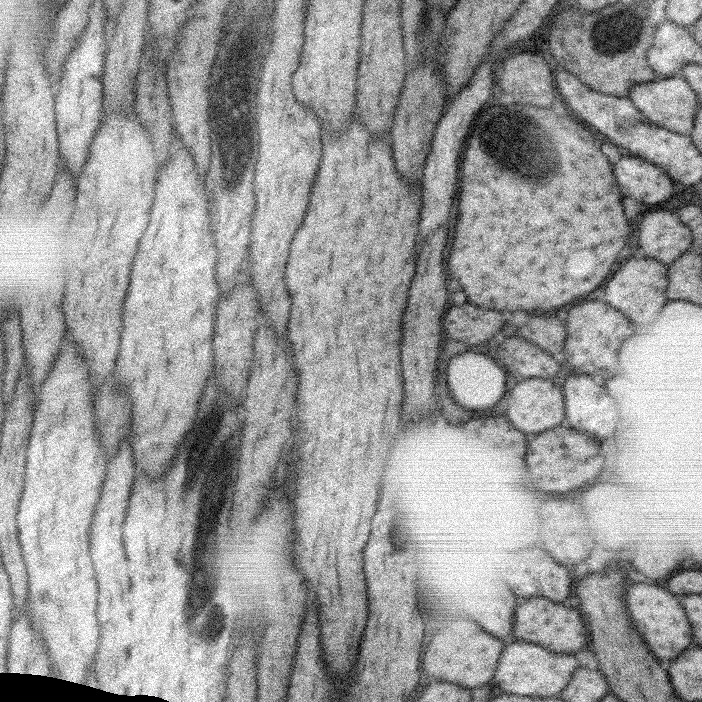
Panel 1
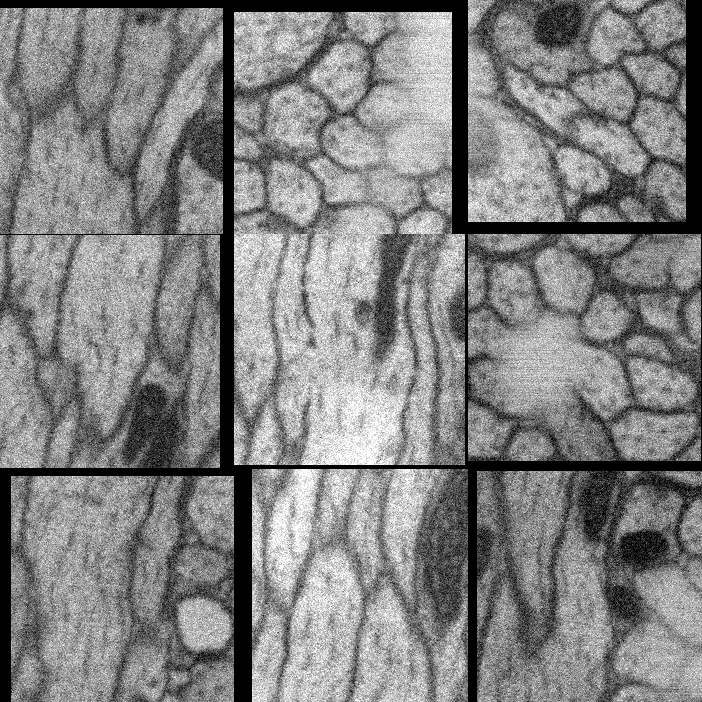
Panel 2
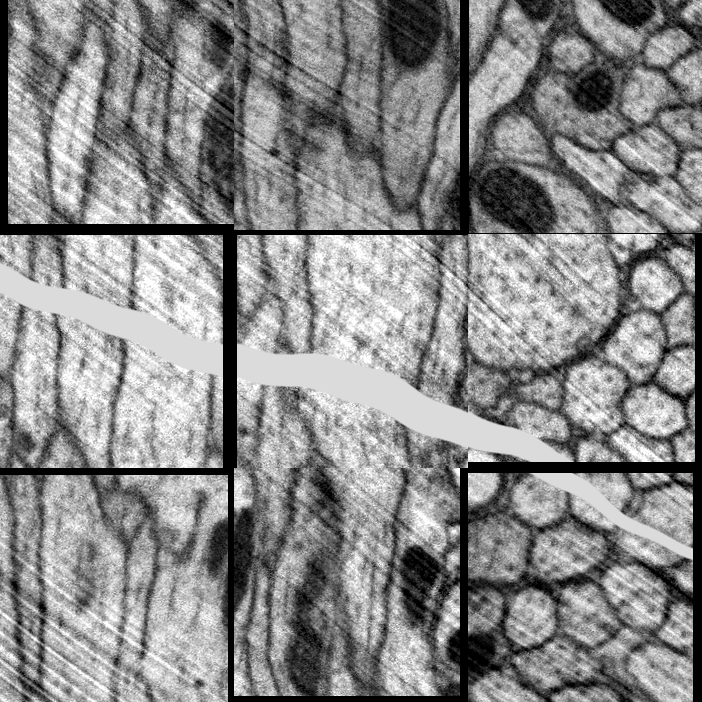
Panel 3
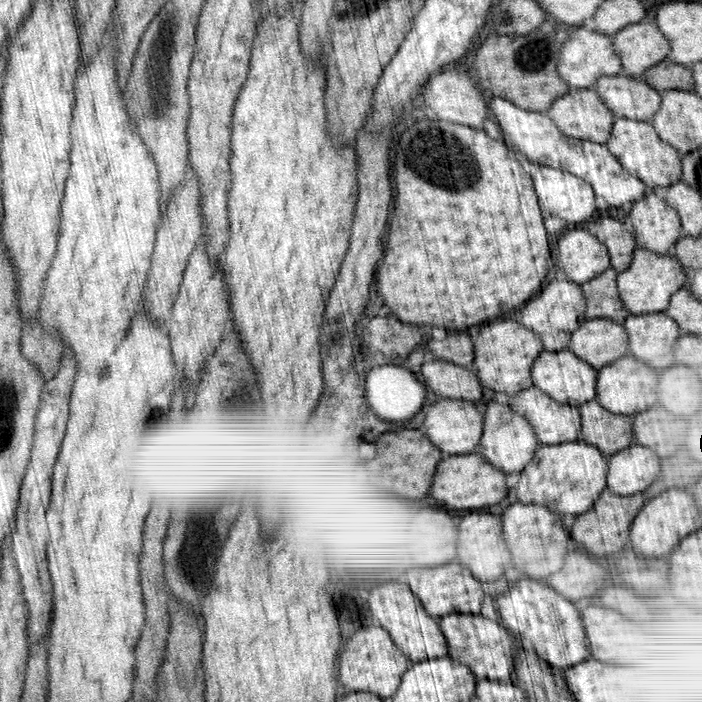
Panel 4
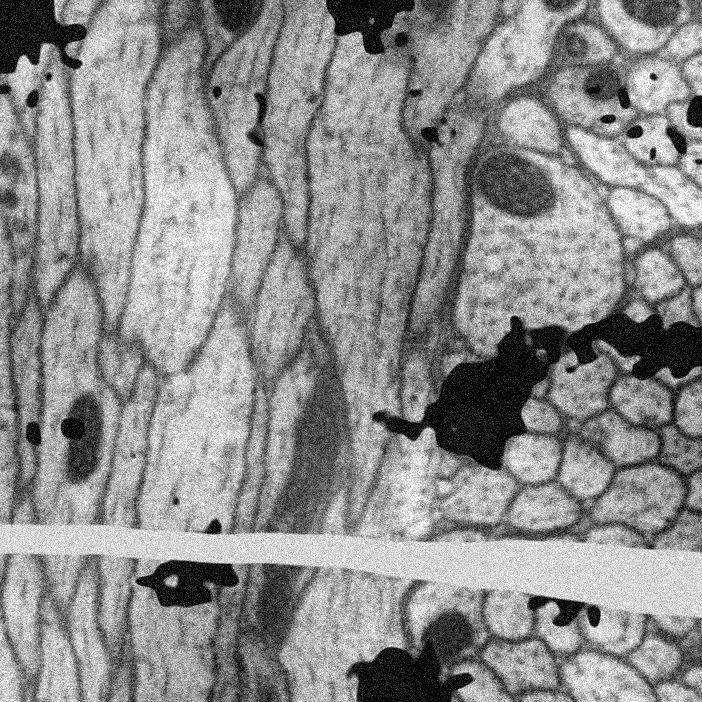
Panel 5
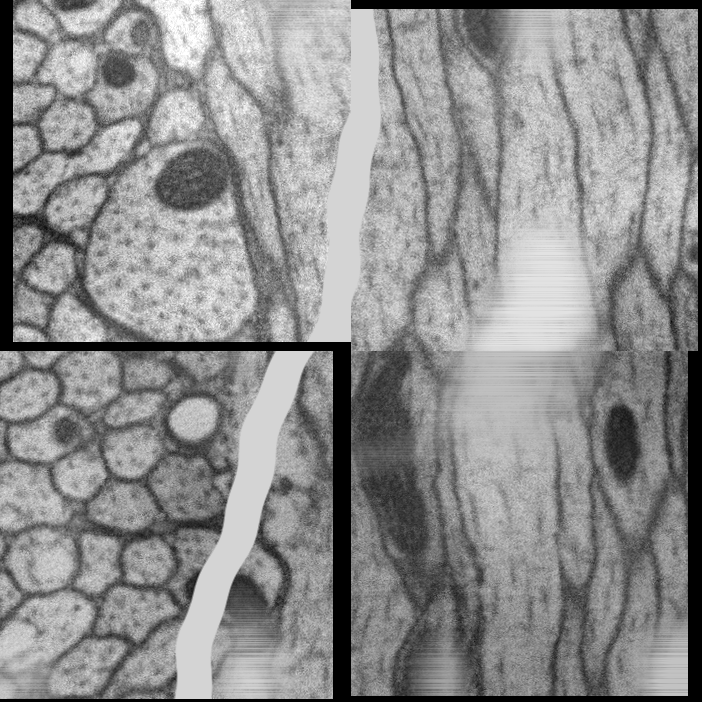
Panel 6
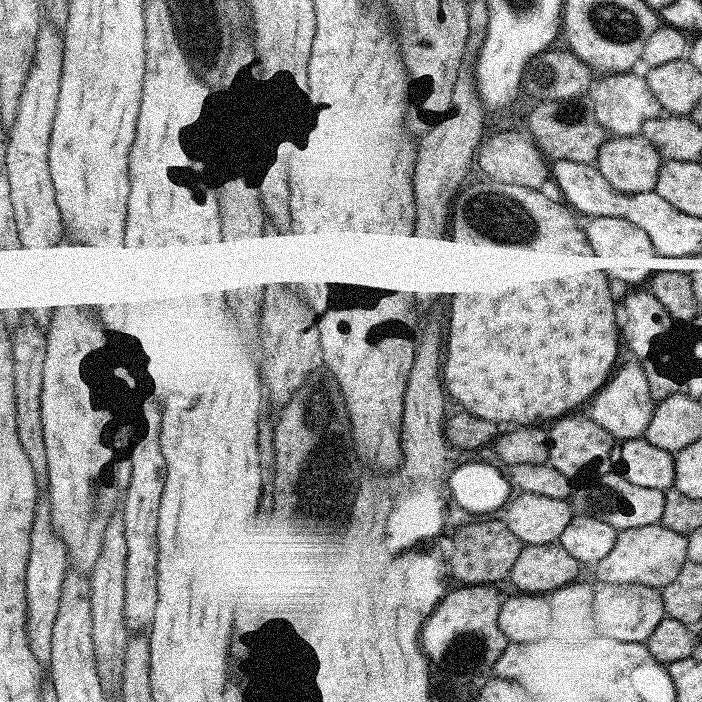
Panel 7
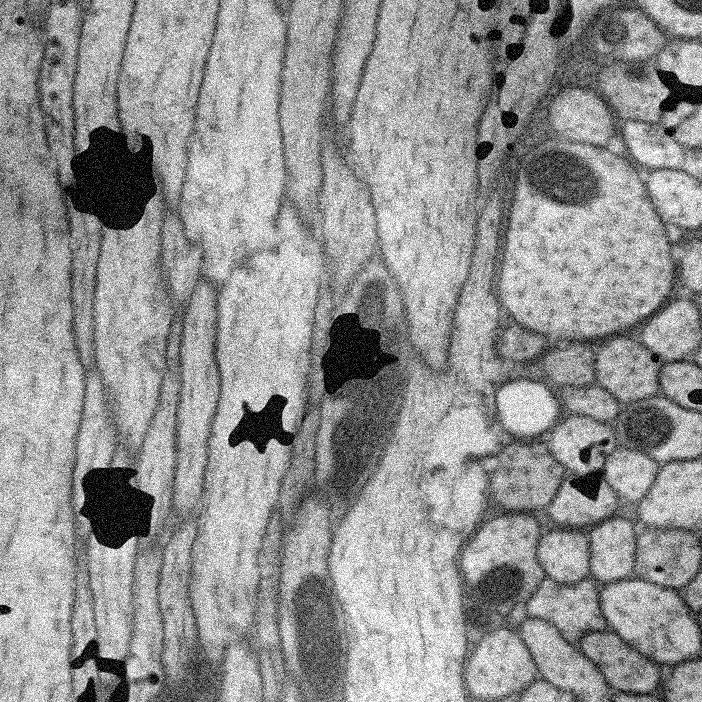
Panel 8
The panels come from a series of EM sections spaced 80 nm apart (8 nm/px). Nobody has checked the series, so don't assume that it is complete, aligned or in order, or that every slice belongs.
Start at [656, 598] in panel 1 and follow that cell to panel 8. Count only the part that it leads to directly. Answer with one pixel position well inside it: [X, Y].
[649, 617]

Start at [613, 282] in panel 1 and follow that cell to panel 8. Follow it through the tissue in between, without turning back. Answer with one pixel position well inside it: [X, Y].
[674, 335]

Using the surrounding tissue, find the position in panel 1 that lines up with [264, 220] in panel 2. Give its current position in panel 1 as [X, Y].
[563, 441]

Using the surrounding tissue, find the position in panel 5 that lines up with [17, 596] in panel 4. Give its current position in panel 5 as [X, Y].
[96, 656]

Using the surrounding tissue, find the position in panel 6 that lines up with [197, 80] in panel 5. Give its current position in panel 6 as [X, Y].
[524, 112]

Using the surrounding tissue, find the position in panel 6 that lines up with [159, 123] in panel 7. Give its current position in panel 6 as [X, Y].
[535, 98]

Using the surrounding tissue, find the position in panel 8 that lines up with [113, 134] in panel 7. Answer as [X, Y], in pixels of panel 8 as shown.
[180, 72]

